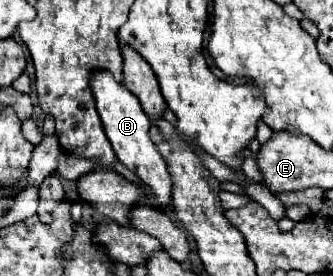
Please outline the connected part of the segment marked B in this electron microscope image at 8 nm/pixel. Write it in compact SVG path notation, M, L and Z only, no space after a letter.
M98 69L90 75L90 89L94 93L96 99L96 109L98 115L104 123L104 131L108 141L112 143L112 149L118 157L118 161L122 165L126 165L130 171L134 171L154 193L156 201L152 201L152 205L156 207L168 207L170 205L170 185L172 185L172 177L168 173L166 161L160 155L160 151L156 149L156 145L150 139L150 119L144 113L144 109L140 107L138 97L126 89L124 83L116 81L114 75L106 69Z

